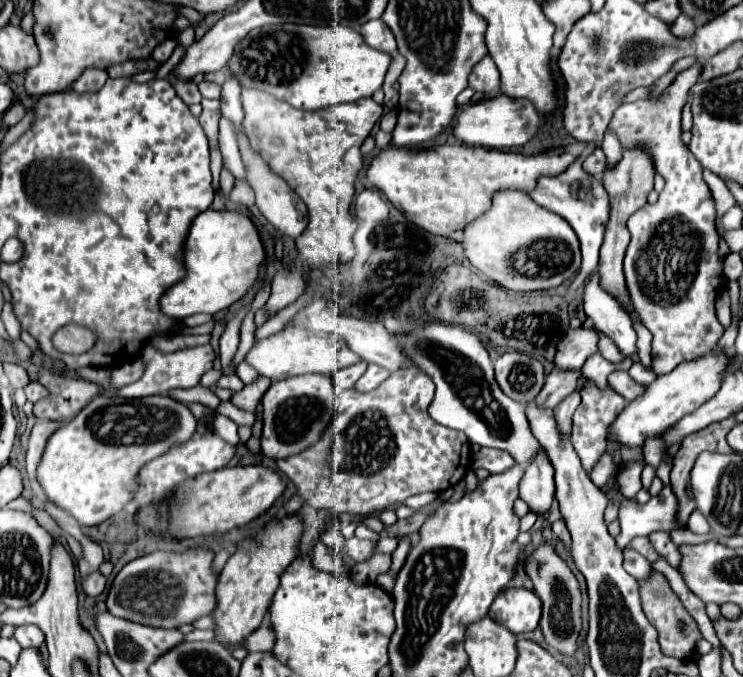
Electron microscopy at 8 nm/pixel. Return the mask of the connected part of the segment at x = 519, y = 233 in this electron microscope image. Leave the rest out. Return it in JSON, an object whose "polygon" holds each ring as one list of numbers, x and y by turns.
{"polygon":[[498,190,496,194,492,194,492,206,476,220,464,226,462,250,476,270,480,270,488,280,508,290,530,292,530,290,556,288,564,280,572,278,580,268,580,242,564,218,556,216,550,210,544,210,542,206,536,206,536,202,532,202,532,198,526,196,528,194,520,190]]}

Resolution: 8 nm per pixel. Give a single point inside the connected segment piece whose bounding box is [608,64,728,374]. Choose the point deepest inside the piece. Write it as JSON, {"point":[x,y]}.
{"point":[673,271]}

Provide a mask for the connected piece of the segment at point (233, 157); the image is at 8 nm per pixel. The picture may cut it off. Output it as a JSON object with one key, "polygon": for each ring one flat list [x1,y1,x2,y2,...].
{"polygon":[[226,118,220,120,220,152,224,158,224,166,234,174,234,178,244,178,244,164,236,146,236,134]]}

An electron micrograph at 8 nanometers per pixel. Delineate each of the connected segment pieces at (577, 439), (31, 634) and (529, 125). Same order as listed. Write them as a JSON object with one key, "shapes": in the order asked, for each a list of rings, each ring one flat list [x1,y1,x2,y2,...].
{"shapes":[[[586,378,582,390,582,402,576,408,574,414,574,424,572,424,572,446,586,470,586,474,592,472,592,468,596,466,596,462,600,460,600,456,606,452,606,438,604,438,604,430,608,428,608,422,612,422,612,418,616,418,616,414,620,414,626,408,626,400,616,394,612,388,598,388,592,380]],[[18,626,14,638,20,642,22,648,40,648,44,644,44,632,38,626]],[[500,94,496,98,486,98,476,104,464,106,456,114,452,134,468,146,504,150,504,148,514,148,514,146,526,144,538,132,538,128,540,128,540,116,536,114,536,110,530,102,512,100,512,98]]]}

